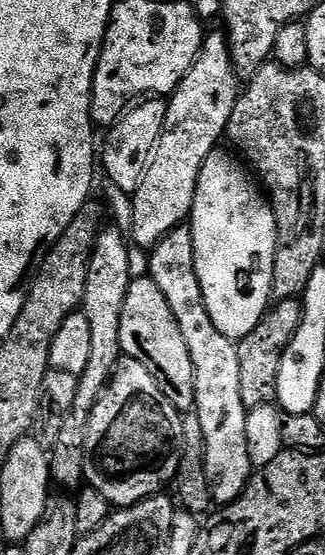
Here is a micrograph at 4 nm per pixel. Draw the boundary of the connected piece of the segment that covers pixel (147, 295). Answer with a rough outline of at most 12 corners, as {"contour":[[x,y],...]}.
{"contour":[[149,276],[132,277],[121,351],[180,412],[195,408],[193,356]]}

